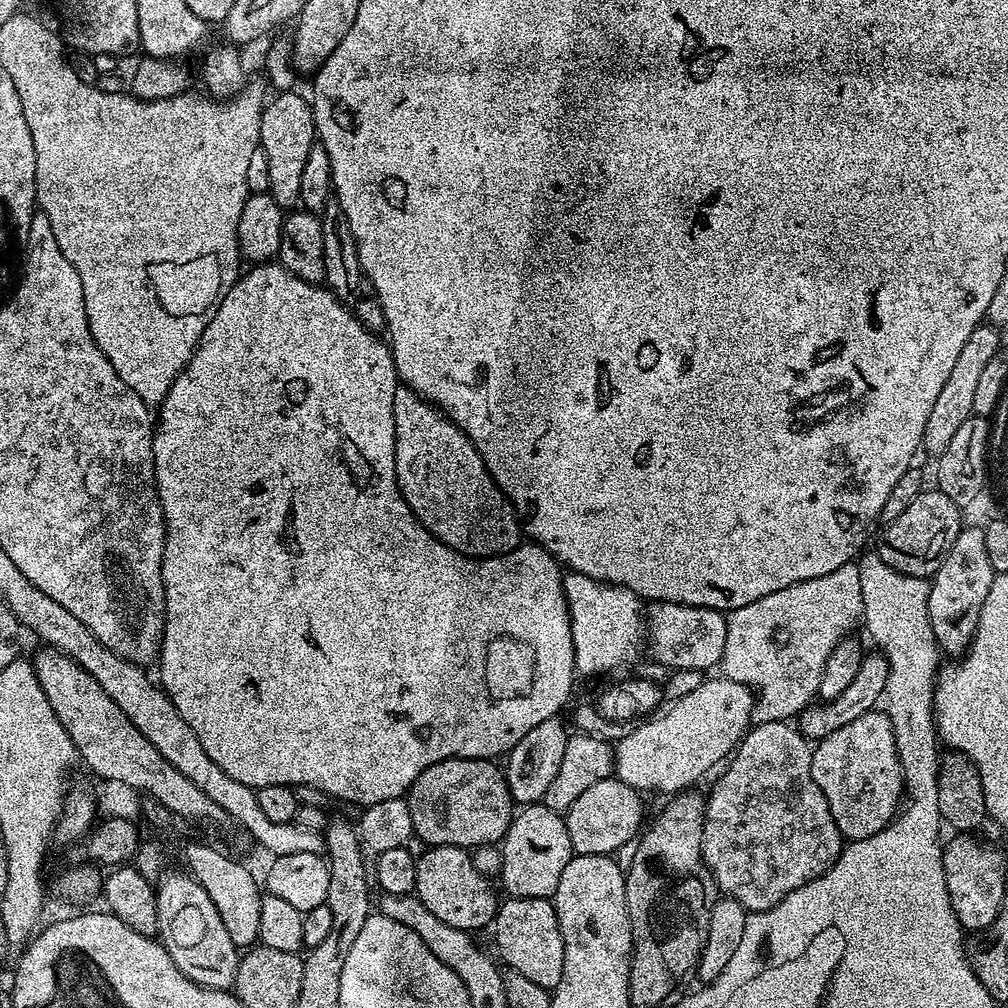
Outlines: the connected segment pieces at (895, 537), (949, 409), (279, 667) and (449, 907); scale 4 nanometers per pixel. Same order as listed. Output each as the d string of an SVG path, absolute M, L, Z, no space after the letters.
M925 490L906 506L905 512L894 522L884 524L879 529L880 541L874 548L875 555L886 562L894 570L907 576L923 576L931 578L942 566L950 546L954 546L954 538L958 538L962 521L960 521L961 505L955 504L946 494L939 490Z
M981 326L966 338L966 346L958 354L954 366L950 369L950 378L946 378L946 383L942 386L942 391L938 394L938 399L934 402L934 407L930 409L930 418L926 418L926 430L924 431L923 451L929 452L932 458L938 458L950 446L958 426L966 422L966 418L973 415L974 389L978 386L978 377L986 367L986 362L994 358L996 353L1001 351L1000 336L995 327Z
M260 262L260 263L257 263L257 264L256 264L256 265L255 265L255 266L252 266L252 267L249 267L249 268L252 268L252 269L250 269L250 270L249 270L249 272L248 272L248 269L247 269L247 271L245 271L245 272L244 272L244 273L243 273L243 275L241 275L241 276L240 276L240 277L239 277L239 279L237 279L237 282L236 282L236 285L234 285L234 286L233 286L233 287L232 287L232 288L231 288L231 289L230 289L230 290L229 290L229 292L228 292L228 293L227 293L227 294L226 294L226 295L225 295L225 296L224 296L224 297L223 297L223 298L222 298L222 302L221 302L221 303L220 303L220 307L219 307L219 308L217 308L217 309L216 309L216 313L215 313L215 314L214 314L214 318L213 318L213 319L212 319L212 321L210 321L210 322L209 322L209 324L208 324L208 325L207 325L207 326L206 326L206 330L205 330L205 331L204 331L204 333L203 333L203 334L202 334L202 338L201 338L201 339L200 339L200 345L199 345L199 346L197 346L197 348L196 348L196 349L195 349L195 350L194 350L194 354L193 354L193 355L192 355L192 361L190 361L190 363L189 363L189 364L188 364L188 367L187 367L187 368L185 368L185 369L184 369L184 371L183 371L183 372L181 372L181 374L180 374L180 377L179 377L179 378L177 378L177 379L176 379L176 381L175 381L175 382L174 382L174 384L173 384L173 385L172 385L172 386L170 386L170 390L169 390L169 391L168 391L168 393L167 393L167 394L166 394L166 398L165 398L165 399L164 399L164 401L163 401L163 402L161 402L161 403L160 403L160 404L159 404L159 405L158 405L158 419L157 419L157 420L156 420L156 421L155 421L155 424L154 424L154 431L153 431L153 433L152 433L152 441L153 441L153 442L154 442L154 474L155 474L155 475L156 475L156 493L158 493L158 495L159 495L159 496L160 496L160 505L161 505L161 506L162 506L162 510L163 510L163 511L164 511L164 525L165 525L165 526L166 526L166 527L168 527L168 537L167 537L167 538L165 538L165 539L164 539L164 553L163 553L163 554L162 554L162 586L163 586L163 587L164 587L164 637L163 637L163 638L162 638L162 646L161 646L161 647L160 647L160 655L159 655L159 657L158 657L158 669L159 669L159 668L160 668L160 677L159 677L159 676L158 676L158 683L159 683L159 685L160 685L160 687L161 687L161 688L163 688L163 690L164 690L164 692L165 692L165 693L166 693L166 695L168 695L168 696L169 696L169 697L170 697L170 698L171 698L171 700L172 700L172 701L173 701L173 702L174 702L174 706L175 706L175 707L176 707L176 709L177 709L177 710L178 710L178 714L182 714L182 718L186 718L186 722L187 722L187 723L188 723L188 724L189 724L189 725L190 725L190 730L194 730L194 734L198 734L198 738L199 738L199 739L200 739L200 741L201 741L201 742L202 742L202 750L206 750L206 754L210 754L210 758L214 758L214 762L218 762L218 766L222 766L222 770L226 770L226 774L230 774L230 778L234 778L234 779L235 779L235 780L237 780L237 781L238 781L238 782L242 782L242 783L243 783L243 784L245 784L245 785L246 785L246 786L250 786L250 787L251 787L251 788L254 788L254 789L258 789L258 788L261 788L261 787L262 787L262 786L278 786L278 785L279 785L279 784L287 784L287 785L289 785L289 786L295 786L295 785L298 785L298 784L305 784L305 785L306 785L306 786L308 786L308 787L312 787L312 788L314 788L314 789L316 789L316 790L317 790L317 791L318 791L318 792L319 792L319 793L320 793L320 794L323 794L323 795L324 795L324 796L325 796L325 797L326 797L326 795L328 795L328 796L333 796L333 798L334 798L334 799L336 799L336 800L345 800L345 802L346 802L346 803L348 803L348 804L360 804L360 805L359 805L359 806L367 806L367 805L370 805L370 804L377 804L377 803L378 803L378 802L386 802L386 801L387 801L387 800L389 800L389 799L390 799L390 798L401 798L401 797L403 797L403 796L404 796L404 795L405 795L405 793L407 793L407 791L408 791L408 789L409 789L409 788L411 788L411 786L412 786L412 783L413 783L413 782L415 782L415 780L416 780L416 779L417 779L417 778L418 778L418 774L422 774L422 770L426 770L426 769L427 769L427 768L429 768L429 767L430 767L430 766L434 766L434 765L435 765L435 764L437 764L437 763L438 763L438 762L442 762L442 761L443 761L443 760L450 760L450 759L452 759L452 757L454 757L454 756L457 756L457 757L458 757L458 758L462 758L462 759L463 759L463 760L487 760L487 759L489 759L489 758L500 758L500 757L496 757L496 756L500 756L500 755L501 755L501 757L503 757L503 756L504 756L504 755L505 755L505 754L508 754L508 753L509 753L509 752L510 752L510 751L511 751L511 749L512 749L512 748L513 748L513 746L515 746L515 744L516 744L516 743L517 743L517 742L518 742L518 741L519 741L519 739L520 739L520 738L523 738L523 737L525 737L525 735L526 735L526 734L527 734L527 733L529 733L529 732L530 732L530 730L532 730L532 729L533 729L533 728L534 728L534 726L536 726L536 725L537 725L537 724L539 724L539 723L540 723L540 722L542 722L542 721L543 721L543 720L544 720L544 719L550 719L550 718L552 718L552 717L555 717L555 716L556 716L556 715L557 715L557 713L559 713L559 712L560 712L560 711L558 711L558 710L559 710L559 708L560 708L560 707L562 707L562 706L563 706L563 704L564 704L564 703L566 703L566 702L567 702L567 700L568 700L568 695L570 695L570 694L571 694L571 692L572 692L572 679L574 679L574 678L575 678L575 679L577 679L577 676L578 676L578 673L577 673L577 671L576 671L576 663L575 663L575 662L574 662L574 644L573 644L573 642L572 642L572 635L571 635L571 634L570 634L570 616L569 616L569 614L568 614L568 603L567 603L567 602L566 602L566 594L565 594L565 593L564 593L564 578L565 578L565 573L564 573L564 572L563 572L563 571L562 571L562 566L561 566L561 565L560 565L560 564L559 564L559 563L558 563L558 561L557 561L557 560L555 560L555 558L553 558L553 556L552 556L552 555L550 555L550 553L548 553L548 552L547 552L547 551L546 551L546 549L544 549L544 547L542 547L542 545L540 545L540 544L534 544L534 543L531 543L531 542L524 542L524 543L521 543L521 545L520 545L520 547L518 547L518 548L516 548L516 549L515 549L515 550L514 550L514 551L512 551L512 552L506 552L506 553L503 553L503 554L501 554L501 555L499 555L499 556L486 556L486 557L483 557L483 559L480 559L480 558L477 558L477 557L475 557L475 556L464 556L464 555L463 555L463 554L461 554L461 552L459 552L459 551L458 551L458 550L454 550L454 549L453 549L453 548L451 548L451 547L450 547L450 546L446 546L446 545L445 545L445 544L443 544L443 543L442 543L442 542L441 542L441 541L440 541L440 540L439 540L439 539L438 539L438 538L434 538L434 534L430 534L430 533L429 533L429 532L428 532L428 531L427 531L427 530L426 530L426 526L422 526L422 522L421 522L421 521L420 521L420 519L418 519L418 518L417 518L417 516L416 516L416 515L415 515L415 514L414 514L414 513L413 513L413 512L412 512L412 511L411 511L411 510L410 510L410 506L409 506L409 505L408 505L408 504L407 504L407 503L406 503L406 501L405 501L405 500L404 500L404 499L403 499L403 498L402 498L402 494L401 494L401 493L400 493L400 487L399 487L399 486L398 486L398 482L397 482L397 481L396 481L396 471L395 471L395 470L394 470L394 394L395 394L395 393L396 393L396 389L397 389L397 387L398 387L398 377L397 377L397 374L396 374L396 363L395 363L395 362L394 362L394 358L393 358L393 357L392 357L392 350L391 350L391 347L389 347L389 345L388 345L388 344L387 344L387 343L385 343L385 341L384 341L384 340L383 340L383 339L381 339L381 337L380 337L380 336L379 336L379 335L377 335L377 333L375 333L375 332L368 332L368 331L367 331L367 330L366 330L366 326L362 326L362 322L361 322L361 321L360 321L360 320L359 320L359 319L358 319L358 318L357 318L357 316L356 316L356 313L355 313L355 311L353 311L353 309L352 309L352 308L351 308L351 307L349 307L349 305L348 305L348 304L347 304L347 303L345 303L345 301L342 301L342 300L340 300L340 299L339 299L339 298L338 298L338 297L336 297L336 296L335 296L335 294L334 294L334 293L333 293L333 292L332 292L332 291L331 291L331 289L329 289L329 288L328 288L328 287L327 287L327 286L321 286L321 285L320 285L320 284L308 284L308 283L306 283L306 282L305 282L305 281L304 281L304 280L303 280L303 279L302 279L302 278L298 278L298 277L297 277L297 276L295 276L295 274L293 274L293 273L292 273L292 272L291 272L291 271L290 271L290 270L286 270L286 269L285 269L285 268L284 268L284 267L283 267L283 266L281 266L281 264L279 264L279 263L278 263L278 262Z
M449 844L429 847L428 852L416 856L416 890L414 895L431 910L437 918L442 918L446 926L454 926L472 934L475 928L484 928L496 919L498 899L492 893L489 877L475 869L471 855L463 848Z

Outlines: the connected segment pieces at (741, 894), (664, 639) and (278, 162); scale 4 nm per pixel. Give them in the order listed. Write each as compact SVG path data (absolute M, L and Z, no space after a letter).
M779 718L764 719L768 720L762 721L760 725L757 723L755 726L749 727L748 731L744 733L743 740L736 745L726 767L723 769L725 772L717 778L712 793L707 793L704 805L704 829L702 830L704 865L708 867L708 873L712 875L717 889L723 895L734 898L742 907L748 909L749 913L765 912L774 906L778 906L778 902L782 902L782 898L786 898L786 894L798 890L798 886L806 886L806 882L810 882L822 874L826 874L826 870L830 870L830 866L834 866L834 862L840 857L840 852L844 849L846 843L830 814L826 794L822 794L822 790L818 790L818 782L812 780L813 745L808 737L802 735L795 723Z
M656 602L646 612L646 648L651 656L670 670L697 668L708 670L708 658L718 650L718 624L725 613L716 608L686 606L674 602Z
M296 90L277 91L262 110L260 147L266 154L266 166L270 166L270 182L267 193L285 210L297 207L302 186L302 169L306 154L317 143L316 123L312 117L312 106L307 95L299 96Z

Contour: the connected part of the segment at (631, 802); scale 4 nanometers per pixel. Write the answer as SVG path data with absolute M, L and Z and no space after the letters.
M609 778L594 782L594 786L584 791L564 816L573 853L578 856L606 856L616 854L623 844L631 845L645 823L644 804L640 800L643 800L641 793L621 780Z

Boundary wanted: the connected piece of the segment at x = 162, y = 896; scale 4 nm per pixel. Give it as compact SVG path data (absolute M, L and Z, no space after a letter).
M170 868L164 872L156 882L156 905L158 906L157 937L171 956L171 960L191 981L200 987L218 989L225 991L235 985L237 966L239 964L240 952L236 944L226 931L214 902L200 883L184 870L178 872Z

